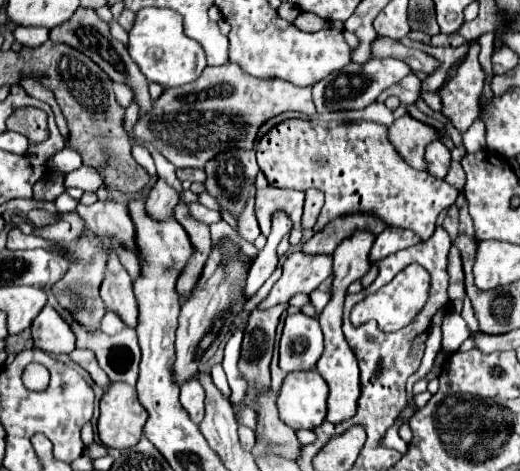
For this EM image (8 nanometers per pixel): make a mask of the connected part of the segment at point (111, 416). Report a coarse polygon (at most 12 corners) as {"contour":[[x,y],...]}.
{"contour":[[111,383],[97,431],[111,449],[139,443],[147,421],[135,387]]}

